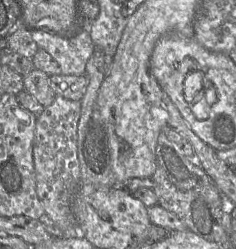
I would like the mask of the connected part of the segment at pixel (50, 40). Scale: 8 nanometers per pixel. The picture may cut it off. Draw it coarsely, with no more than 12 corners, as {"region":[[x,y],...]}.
{"region":[[88,29],[73,39],[31,34],[63,75],[84,75],[95,50]]}

